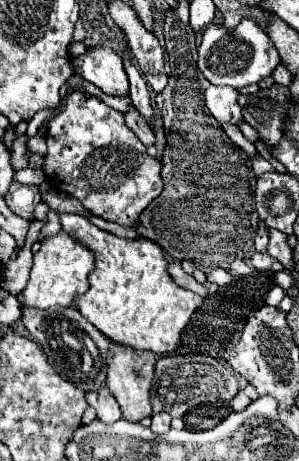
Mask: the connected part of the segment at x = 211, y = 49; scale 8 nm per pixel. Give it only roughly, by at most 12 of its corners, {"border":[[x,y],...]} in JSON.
{"border":[[249,17],[203,29],[199,71],[211,85],[259,83],[281,59]]}

